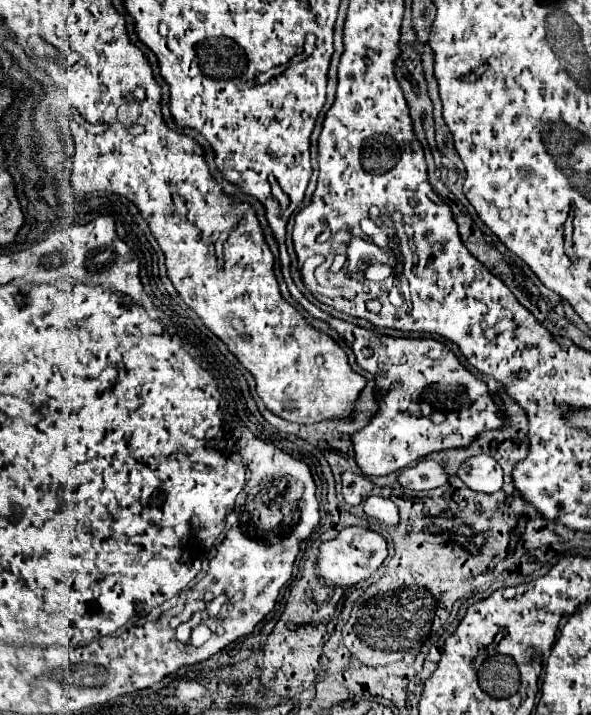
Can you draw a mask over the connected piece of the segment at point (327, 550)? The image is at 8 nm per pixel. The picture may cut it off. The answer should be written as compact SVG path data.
M349 526L349 528L343 528L333 540L327 540L319 546L315 572L317 572L319 582L325 586L349 588L371 578L371 574L383 564L385 558L387 558L387 542L381 534L361 528L361 526Z

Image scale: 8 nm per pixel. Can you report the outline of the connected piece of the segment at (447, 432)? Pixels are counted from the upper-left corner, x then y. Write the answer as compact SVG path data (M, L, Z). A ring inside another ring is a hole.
M283 262L283 278L289 286L291 296L315 318L327 322L341 338L351 344L357 364L375 376L377 394L381 394L379 410L373 414L369 426L351 434L355 448L355 462L367 478L387 476L397 472L417 458L427 454L459 448L471 444L479 432L503 426L503 418L497 412L487 386L483 380L475 378L465 370L457 356L441 342L433 338L391 338L379 336L373 342L373 332L351 322L337 320L325 314L315 304L307 302L301 290L293 284L289 276L289 264ZM431 386L431 388L429 388Z

